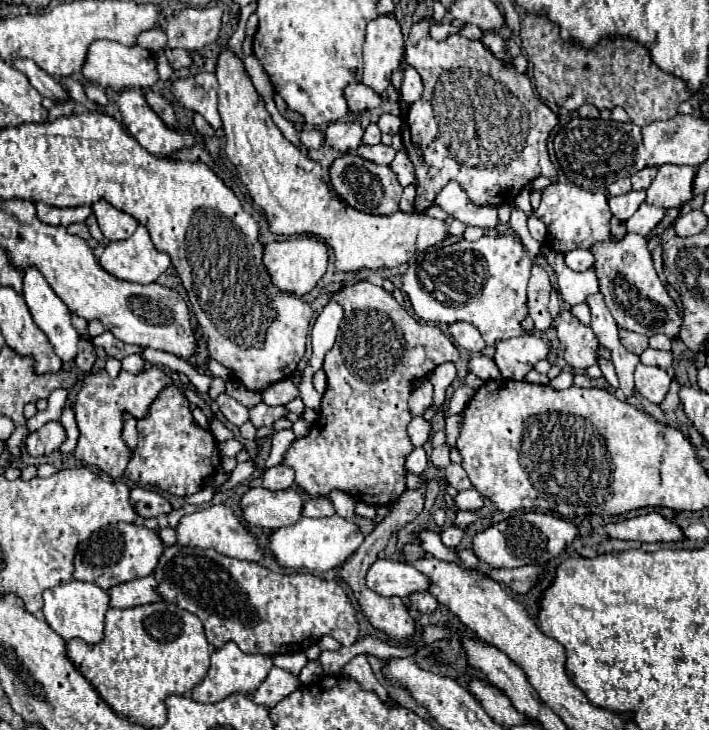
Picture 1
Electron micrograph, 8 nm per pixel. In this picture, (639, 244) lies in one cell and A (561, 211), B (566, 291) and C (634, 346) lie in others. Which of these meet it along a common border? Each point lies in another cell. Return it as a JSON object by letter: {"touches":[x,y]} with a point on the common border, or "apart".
{"A":{"touches":[600,244]},"B":{"touches":[598,276]},"C":{"touches":[634,332]}}

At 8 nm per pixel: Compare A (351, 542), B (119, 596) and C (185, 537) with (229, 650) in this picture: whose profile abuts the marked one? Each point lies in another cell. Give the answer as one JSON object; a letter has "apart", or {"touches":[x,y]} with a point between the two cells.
{"A":"apart","B":"apart","C":"apart"}

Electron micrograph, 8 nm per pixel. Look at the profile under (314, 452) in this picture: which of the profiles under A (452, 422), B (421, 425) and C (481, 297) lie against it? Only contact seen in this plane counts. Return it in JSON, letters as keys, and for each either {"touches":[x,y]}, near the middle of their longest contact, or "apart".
{"A":"apart","B":{"touches":[408,435]},"C":{"touches":[428,321]}}

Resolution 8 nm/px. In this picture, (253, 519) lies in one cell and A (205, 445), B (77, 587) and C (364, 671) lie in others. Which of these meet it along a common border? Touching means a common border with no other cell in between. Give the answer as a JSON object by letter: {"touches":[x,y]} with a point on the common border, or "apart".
{"A":"apart","B":"apart","C":"apart"}

